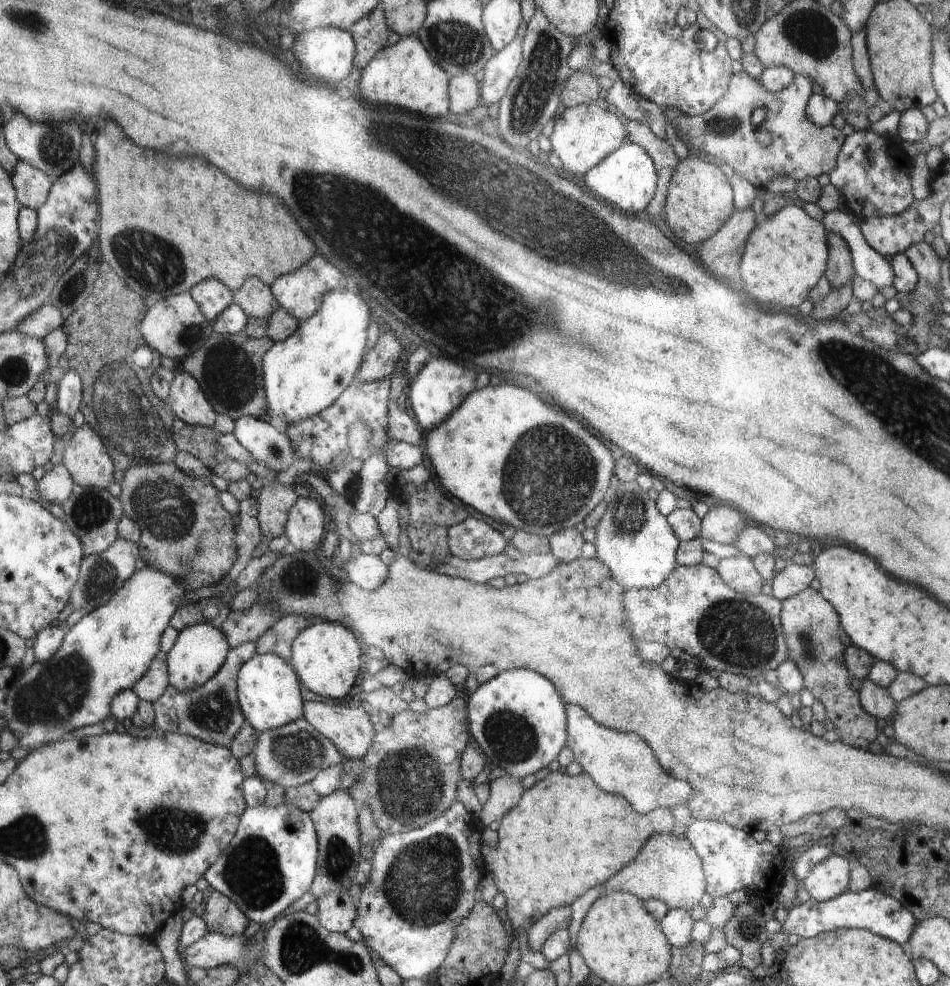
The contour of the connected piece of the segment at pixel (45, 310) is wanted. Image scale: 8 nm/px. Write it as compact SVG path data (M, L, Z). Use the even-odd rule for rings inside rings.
M47 303L42 306L40 310L37 310L36 313L30 314L30 316L18 326L18 331L45 340L51 332L64 326L65 319L60 308L56 308L56 306Z

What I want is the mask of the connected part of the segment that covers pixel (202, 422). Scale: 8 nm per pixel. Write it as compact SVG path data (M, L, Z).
M184 370L172 382L170 398L167 400L178 418L194 426L214 426L218 411L210 402L209 395L198 379Z

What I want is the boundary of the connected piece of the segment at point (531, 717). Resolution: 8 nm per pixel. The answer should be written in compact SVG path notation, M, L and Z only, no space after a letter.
M512 669L499 672L491 681L477 687L472 695L467 696L469 734L472 743L483 753L492 767L502 768L512 778L520 781L528 774L546 768L552 760L556 760L566 742L566 715L563 698L557 687L540 676L538 672L526 669Z

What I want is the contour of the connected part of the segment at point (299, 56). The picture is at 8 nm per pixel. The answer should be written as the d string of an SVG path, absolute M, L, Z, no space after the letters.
M317 27L306 30L302 34L295 34L293 53L296 60L300 60L302 68L308 68L312 74L326 82L340 82L352 72L356 59L354 58L354 41L352 34L334 27Z

